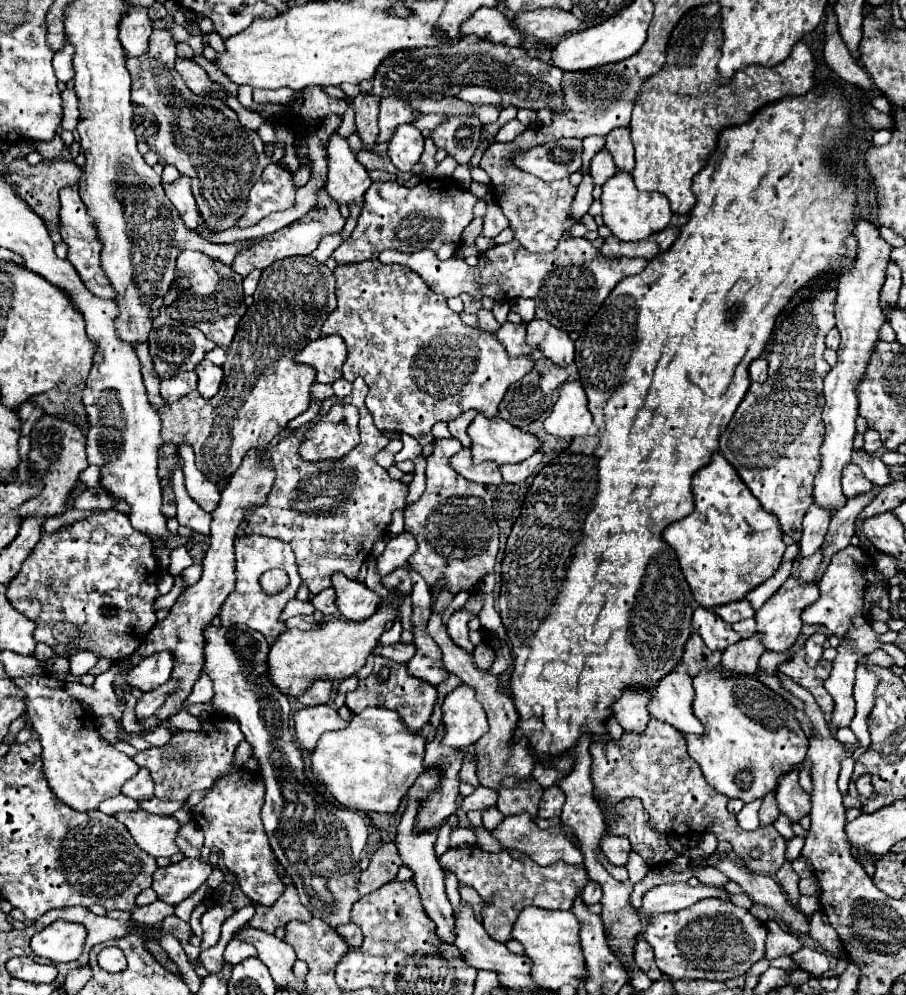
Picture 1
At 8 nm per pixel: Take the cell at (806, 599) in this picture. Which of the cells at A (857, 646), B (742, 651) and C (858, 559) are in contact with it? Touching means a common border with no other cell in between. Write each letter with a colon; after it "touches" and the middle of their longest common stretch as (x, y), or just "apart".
A: apart
B: touches (762, 640)
C: touches (810, 604)

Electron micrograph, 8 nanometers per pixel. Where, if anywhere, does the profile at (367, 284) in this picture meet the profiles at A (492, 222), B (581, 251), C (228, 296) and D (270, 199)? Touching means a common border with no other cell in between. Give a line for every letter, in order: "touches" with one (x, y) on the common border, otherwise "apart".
A: apart
B: touches (416, 272)
C: apart
D: apart

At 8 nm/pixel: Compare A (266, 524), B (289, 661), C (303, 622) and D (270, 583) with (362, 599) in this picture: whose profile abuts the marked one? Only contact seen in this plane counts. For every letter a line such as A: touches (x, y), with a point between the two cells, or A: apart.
A: touches (343, 575)
B: touches (362, 619)
C: apart
D: apart

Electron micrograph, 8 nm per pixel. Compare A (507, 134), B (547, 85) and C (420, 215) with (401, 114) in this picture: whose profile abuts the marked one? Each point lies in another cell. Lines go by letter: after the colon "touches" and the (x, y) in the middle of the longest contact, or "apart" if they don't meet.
A: apart
B: touches (395, 96)
C: apart

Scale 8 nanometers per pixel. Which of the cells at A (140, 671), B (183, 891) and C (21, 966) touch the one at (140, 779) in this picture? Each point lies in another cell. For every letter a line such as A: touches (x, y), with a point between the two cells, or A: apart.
A: apart
B: apart
C: apart

